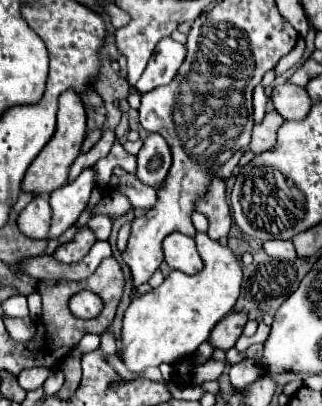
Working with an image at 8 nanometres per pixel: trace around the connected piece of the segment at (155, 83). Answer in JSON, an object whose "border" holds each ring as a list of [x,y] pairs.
{"border":[[[163,38],[157,44],[157,48],[155,48],[143,76],[135,84],[135,88],[141,94],[145,94],[145,92],[151,92],[163,84],[169,84],[175,78],[183,60],[185,60],[185,46],[171,40],[171,38]]]}

